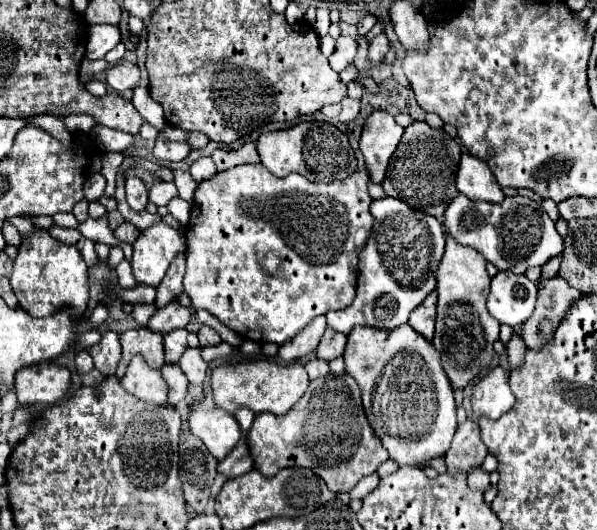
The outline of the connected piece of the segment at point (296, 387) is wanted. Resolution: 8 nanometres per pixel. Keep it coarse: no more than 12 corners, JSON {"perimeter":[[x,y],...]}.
{"perimeter":[[301,363],[221,365],[213,401],[285,415],[307,391]]}

